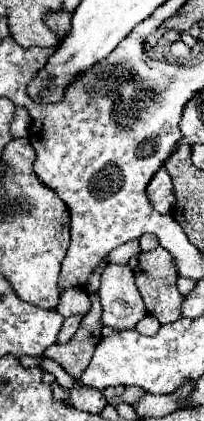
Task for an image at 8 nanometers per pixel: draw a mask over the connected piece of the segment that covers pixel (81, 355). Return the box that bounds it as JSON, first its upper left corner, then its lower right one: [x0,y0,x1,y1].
[44,293,102,381]

